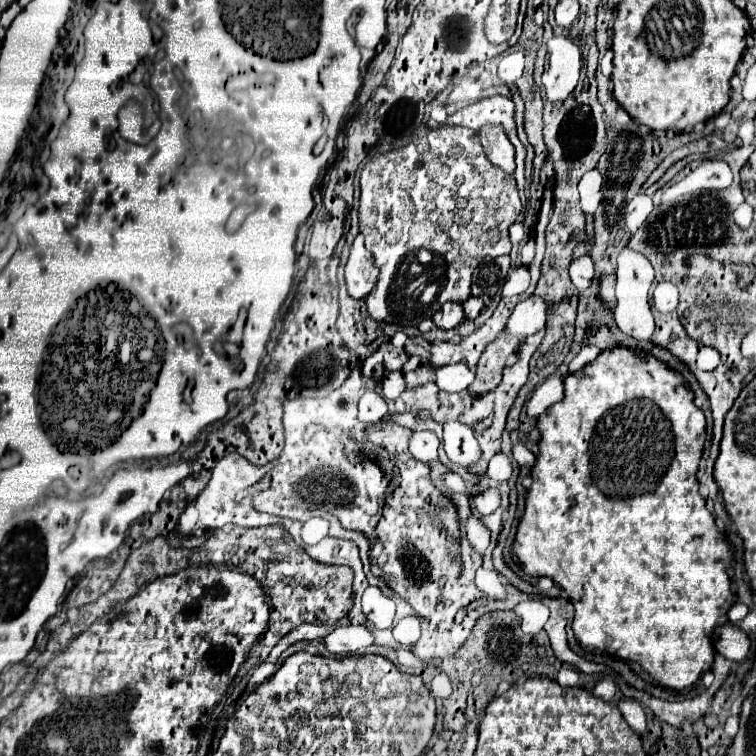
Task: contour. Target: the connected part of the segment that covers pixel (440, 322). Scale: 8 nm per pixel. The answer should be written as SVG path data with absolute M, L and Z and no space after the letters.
M444 303L440 311L436 311L432 315L432 321L436 323L436 327L440 329L454 329L464 321L464 309L460 303Z

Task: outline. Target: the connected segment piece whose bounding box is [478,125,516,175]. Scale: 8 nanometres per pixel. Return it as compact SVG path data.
M486 125L480 129L478 135L480 135L484 153L490 159L490 163L504 169L508 175L512 175L516 167L514 165L514 145L508 141L506 133L500 127Z

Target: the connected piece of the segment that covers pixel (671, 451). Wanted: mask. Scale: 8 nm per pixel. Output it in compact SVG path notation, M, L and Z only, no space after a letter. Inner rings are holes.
M614 347L614 349L608 349L608 351L602 351L592 363L588 363L584 369L576 371L576 373L570 373L566 379L564 379L564 399L560 403L554 403L552 407L548 407L540 417L538 417L538 429L540 429L540 435L542 435L542 441L540 441L540 455L536 457L536 465L532 469L532 487L528 491L528 499L526 499L526 511L518 523L518 533L516 533L516 539L514 539L514 545L512 545L512 551L514 555L520 559L522 563L522 569L528 573L528 575L534 575L534 577L550 577L554 583L558 583L566 593L568 597L572 599L574 603L574 623L572 623L572 629L574 629L574 635L580 643L580 647L586 651L586 653L608 653L608 655L614 655L618 659L624 659L638 675L642 673L648 673L650 679L656 683L656 685L662 685L664 689L670 689L670 691L692 691L694 685L702 679L702 675L706 671L712 671L712 665L714 665L714 655L716 655L716 649L714 649L714 631L722 625L728 623L728 609L736 603L736 595L734 591L730 589L730 575L726 571L726 567L733 565L734 552L730 552L730 544L724 541L724 537L718 532L718 527L714 523L714 515L706 509L706 501L704 497L700 495L698 491L698 481L696 481L696 471L698 471L698 461L702 457L702 449L704 449L704 439L706 439L706 419L704 419L704 413L694 405L694 393L690 389L686 389L684 385L684 377L666 367L662 361L658 361L656 357L644 357L644 355L638 355L636 351L628 349L628 347Z

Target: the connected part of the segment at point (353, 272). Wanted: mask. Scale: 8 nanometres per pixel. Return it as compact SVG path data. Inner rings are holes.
M360 233L350 249L346 263L346 287L354 299L364 299L376 285L378 271L374 267L372 253L364 247L364 235Z

